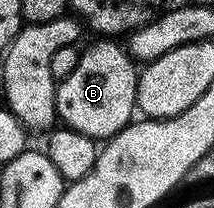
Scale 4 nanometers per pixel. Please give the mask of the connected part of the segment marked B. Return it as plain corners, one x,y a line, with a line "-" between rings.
95,39
88,49
84,48
70,75
55,87
55,115
66,128
91,138
96,143
106,142
116,137
126,125
130,125
137,113
137,83
140,70
137,62
127,51
126,44
115,39

